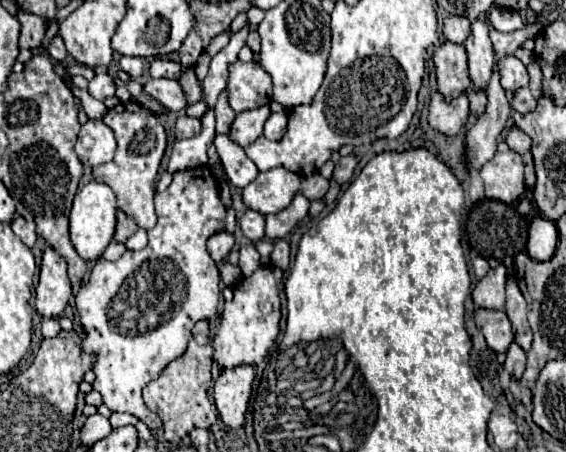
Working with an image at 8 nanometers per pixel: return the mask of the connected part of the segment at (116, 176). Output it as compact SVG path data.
M120 102L114 106L106 116L104 124L112 128L118 150L112 162L96 166L92 170L92 176L96 182L102 182L112 188L116 194L118 208L130 214L140 228L150 230L157 222L157 215L154 209L154 196L156 193L156 180L158 178L158 166L166 150L166 132L156 114L152 114L148 108L144 108L138 102Z

